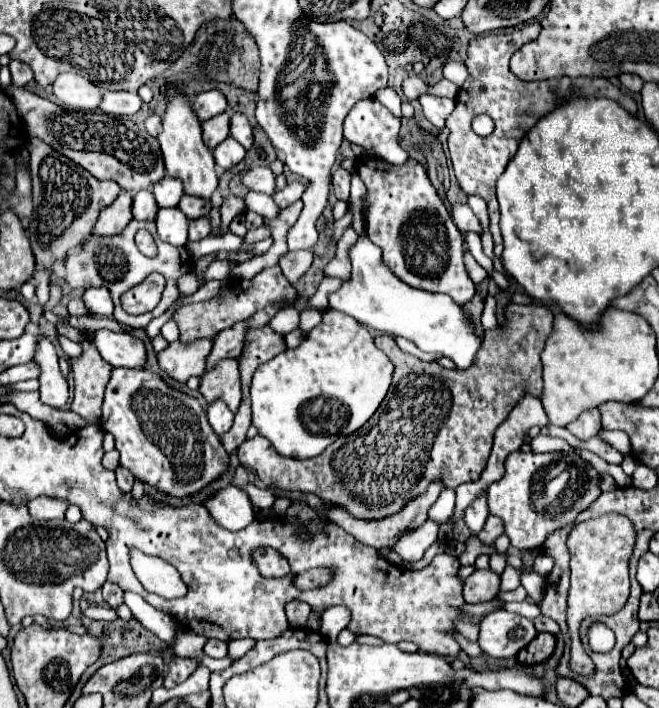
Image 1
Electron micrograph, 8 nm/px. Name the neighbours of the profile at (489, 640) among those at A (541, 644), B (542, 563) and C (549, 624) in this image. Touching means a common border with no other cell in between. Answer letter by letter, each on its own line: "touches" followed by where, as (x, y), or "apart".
A: touches (525, 646)
B: apart
C: touches (534, 626)

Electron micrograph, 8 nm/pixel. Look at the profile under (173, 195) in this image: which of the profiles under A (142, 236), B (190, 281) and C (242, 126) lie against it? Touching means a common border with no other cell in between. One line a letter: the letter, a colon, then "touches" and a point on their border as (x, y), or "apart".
A: apart
B: apart
C: apart

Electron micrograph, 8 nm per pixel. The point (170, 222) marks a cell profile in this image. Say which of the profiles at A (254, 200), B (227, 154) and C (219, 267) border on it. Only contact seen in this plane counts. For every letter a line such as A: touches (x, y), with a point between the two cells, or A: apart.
A: apart
B: apart
C: apart

